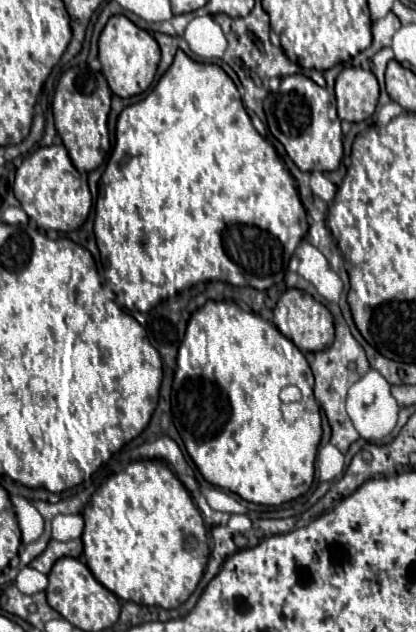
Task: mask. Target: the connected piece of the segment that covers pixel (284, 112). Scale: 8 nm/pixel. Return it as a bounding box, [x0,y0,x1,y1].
[264,77,342,173]

